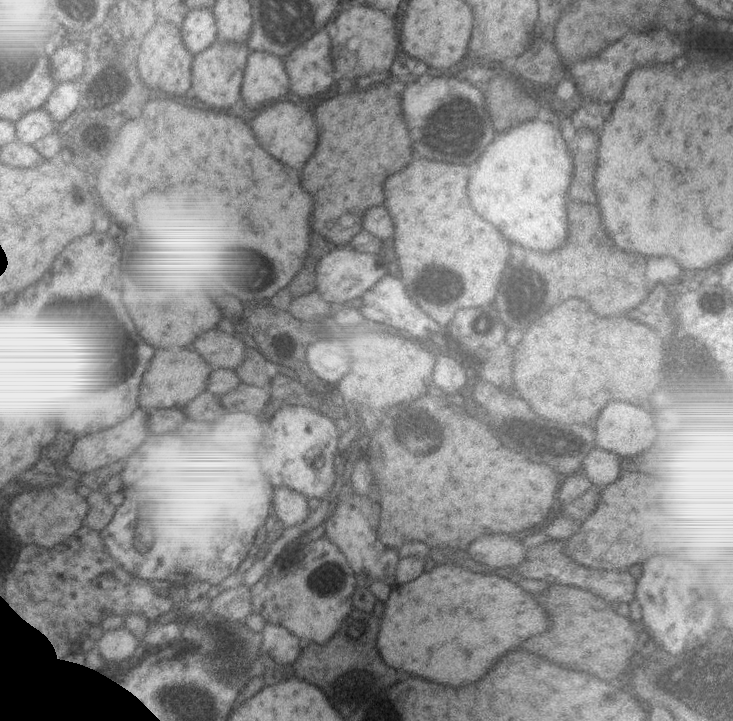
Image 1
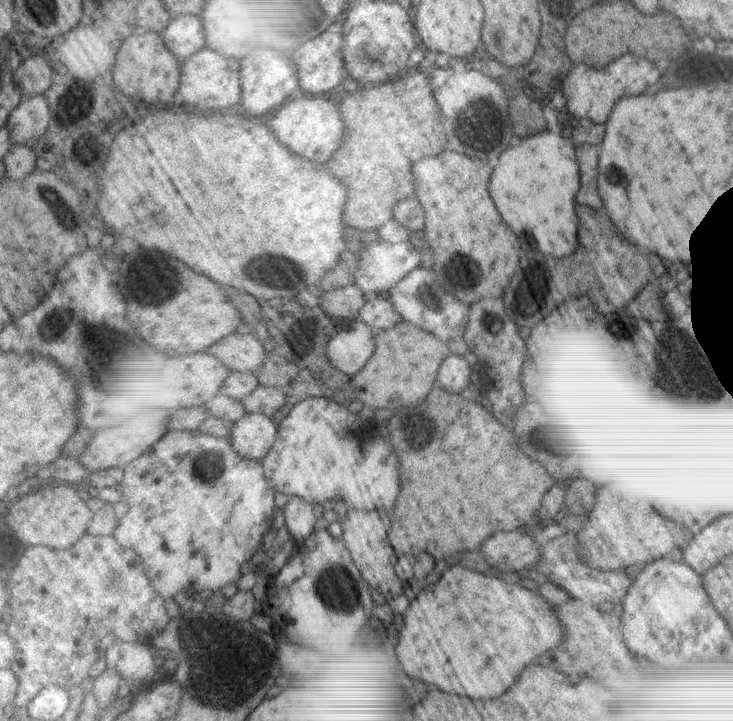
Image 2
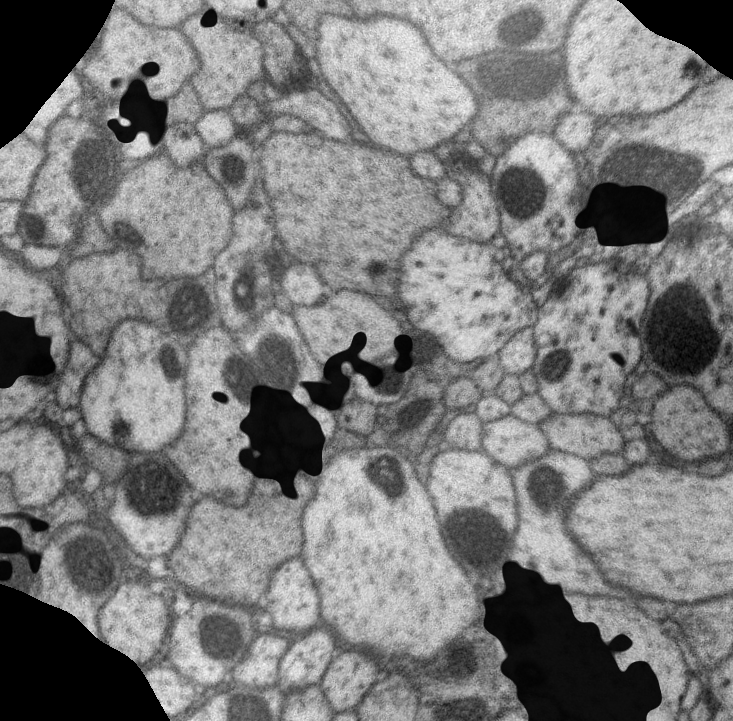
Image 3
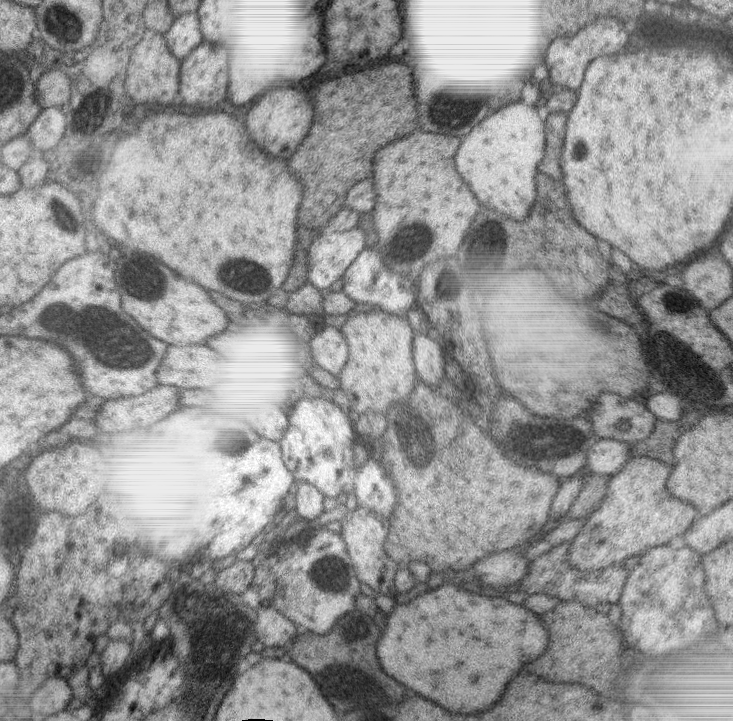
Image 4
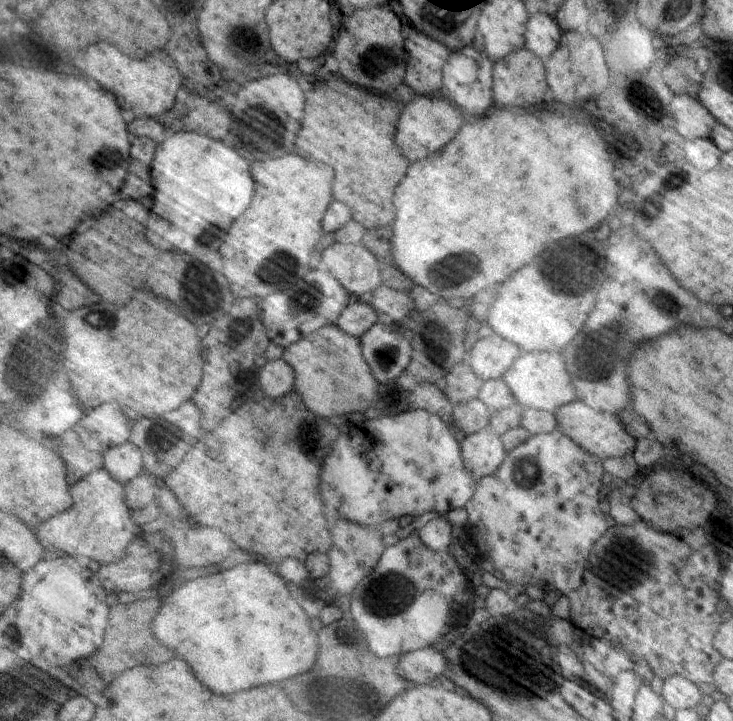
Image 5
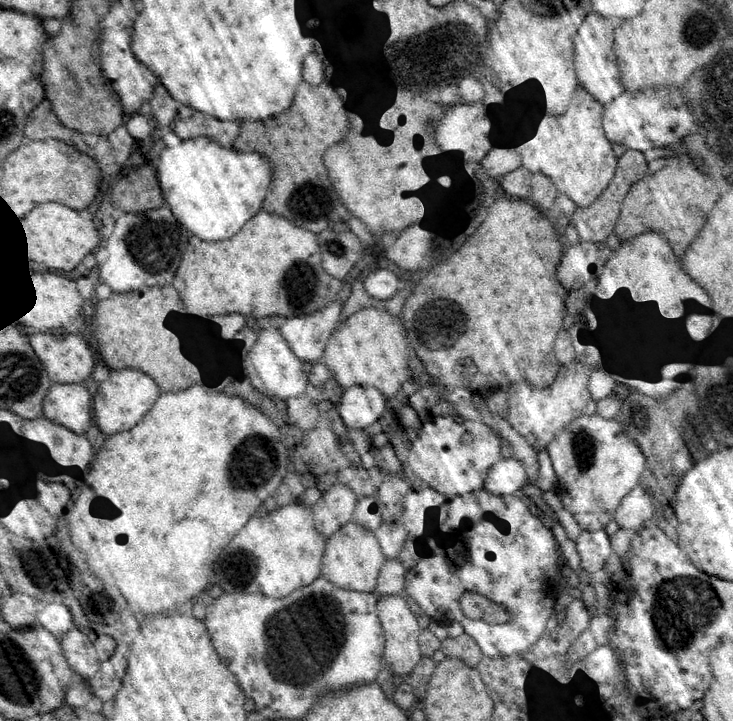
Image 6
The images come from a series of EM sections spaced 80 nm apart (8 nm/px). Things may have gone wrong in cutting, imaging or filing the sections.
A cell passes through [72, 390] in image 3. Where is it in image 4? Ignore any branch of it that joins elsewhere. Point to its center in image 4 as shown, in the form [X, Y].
[556, 127]

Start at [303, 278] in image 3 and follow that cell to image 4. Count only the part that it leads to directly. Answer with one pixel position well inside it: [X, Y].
[427, 359]

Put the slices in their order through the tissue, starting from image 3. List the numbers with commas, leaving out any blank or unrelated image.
3, 5, 2, 4, 1, 6

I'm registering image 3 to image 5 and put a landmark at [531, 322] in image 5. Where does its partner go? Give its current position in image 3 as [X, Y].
[476, 479]

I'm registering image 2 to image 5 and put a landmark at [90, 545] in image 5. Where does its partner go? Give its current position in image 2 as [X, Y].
[640, 550]

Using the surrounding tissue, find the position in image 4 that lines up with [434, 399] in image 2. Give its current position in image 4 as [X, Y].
[424, 403]

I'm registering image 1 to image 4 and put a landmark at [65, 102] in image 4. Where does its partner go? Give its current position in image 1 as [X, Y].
[76, 81]

